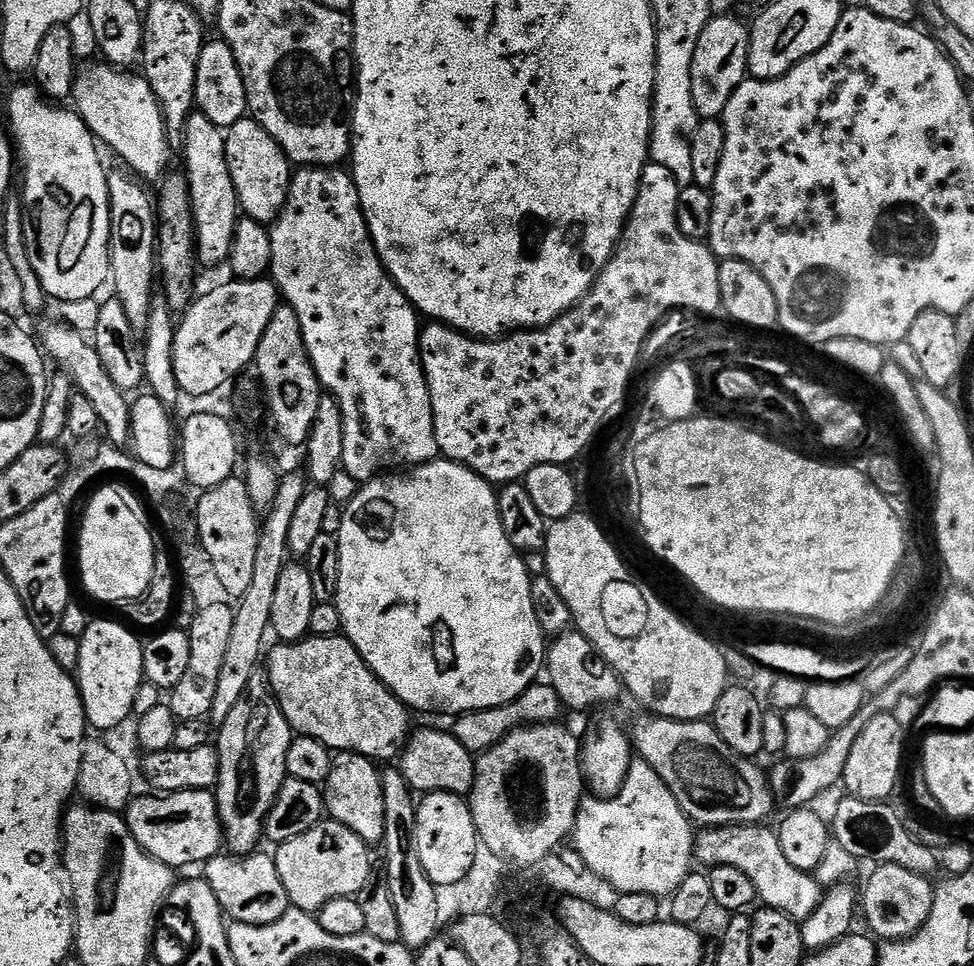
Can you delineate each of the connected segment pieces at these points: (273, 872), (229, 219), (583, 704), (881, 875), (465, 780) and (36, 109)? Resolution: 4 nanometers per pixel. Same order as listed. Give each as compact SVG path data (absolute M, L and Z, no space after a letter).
M257 850L251 856L216 856L203 865L202 879L214 890L214 898L218 898L225 917L233 924L270 926L270 922L278 922L289 910L286 886L282 886L282 878L278 878L278 866L264 850Z
M199 110L193 111L184 127L184 142L182 145L184 169L182 169L182 172L188 181L198 260L203 267L205 264L208 268L216 268L219 264L223 265L227 261L230 246L234 242L236 223L242 219L238 194L234 190L234 178L230 178L230 166L226 162L225 135L225 129L214 126L214 122L210 122L210 118L206 118L204 113Z
M579 630L562 632L547 645L546 680L558 694L561 705L576 712L596 708L599 704L612 704L619 698L620 692L622 696L619 676Z
M893 864L879 865L873 872L876 873L864 884L864 892L862 888L862 920L864 916L865 922L868 923L869 929L867 928L867 931L873 937L884 942L889 940L908 940L930 918L934 895L933 881L929 877L919 876L910 870L902 870L902 866L894 866Z
M424 728L421 732L413 731L398 757L398 767L416 794L453 792L455 796L467 797L474 786L476 761L473 753L468 752L448 730L439 732L436 728Z
M29 84L16 87L8 98L8 132L14 141L19 157L24 160L24 186L20 188L23 210L24 238L28 246L28 253L32 259L34 270L42 282L45 293L49 297L53 296L53 301L78 302L79 300L91 300L97 295L96 291L100 287L107 285L110 280L112 267L110 266L110 238L112 237L112 223L110 222L110 194L108 193L108 172L104 164L100 161L101 149L98 141L92 135L92 131L84 125L84 119L77 116L75 111L64 109L64 106L57 106L48 103L42 92L35 85Z

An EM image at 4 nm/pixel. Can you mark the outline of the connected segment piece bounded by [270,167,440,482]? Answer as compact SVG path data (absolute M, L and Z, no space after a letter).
M301 167L292 177L288 185L288 197L284 203L282 214L271 225L272 233L272 271L270 279L280 290L283 303L298 314L298 322L302 326L302 338L306 342L306 350L310 362L314 366L316 376L320 380L321 389L336 399L342 410L344 437L342 438L342 468L349 472L357 482L375 480L389 470L411 470L421 464L431 464L440 456L438 438L434 430L434 414L430 402L430 390L424 377L424 368L420 365L420 330L421 321L412 303L404 296L404 291L392 281L392 277L380 261L380 256L372 244L372 235L368 233L368 223L360 205L360 195L356 189L356 181L347 171L335 168Z

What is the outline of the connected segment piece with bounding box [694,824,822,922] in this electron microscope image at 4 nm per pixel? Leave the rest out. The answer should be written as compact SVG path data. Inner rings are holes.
M739 824L733 828L704 828L695 837L694 856L697 861L708 864L709 869L718 866L734 866L754 882L759 903L786 914L791 920L802 922L818 910L822 887L811 872L790 866L786 854L782 854L780 837L768 826L758 824Z

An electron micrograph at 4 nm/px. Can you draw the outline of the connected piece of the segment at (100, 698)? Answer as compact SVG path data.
M93 619L86 634L79 639L80 657L74 676L84 703L85 721L91 727L93 724L97 728L96 732L100 734L132 716L138 686L146 683L144 644L135 636L137 633L127 623L124 624L119 624L116 620Z

